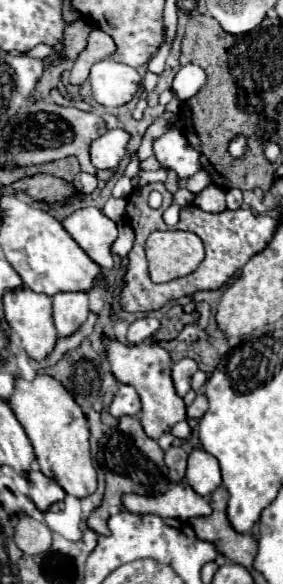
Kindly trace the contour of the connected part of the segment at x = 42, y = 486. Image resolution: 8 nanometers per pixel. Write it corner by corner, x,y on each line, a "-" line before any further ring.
32,469
28,473
28,485
30,485
30,499
42,513
48,511
54,503
64,501
66,497
64,489
56,481
44,477
38,469

